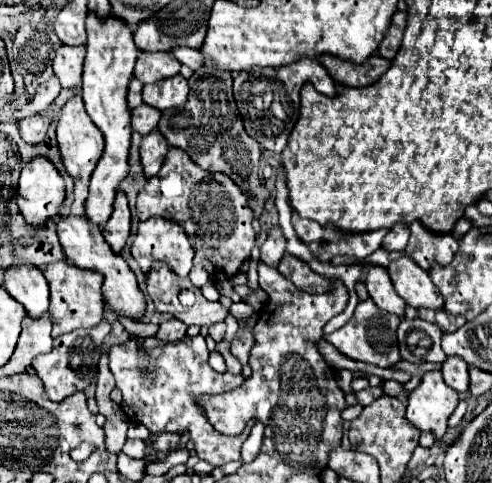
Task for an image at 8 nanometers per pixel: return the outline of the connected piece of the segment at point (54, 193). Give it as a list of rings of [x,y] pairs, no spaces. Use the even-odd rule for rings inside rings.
[[[38,156],[22,168],[16,196],[26,224],[34,228],[46,224],[58,214],[64,194],[64,180],[48,158]]]

